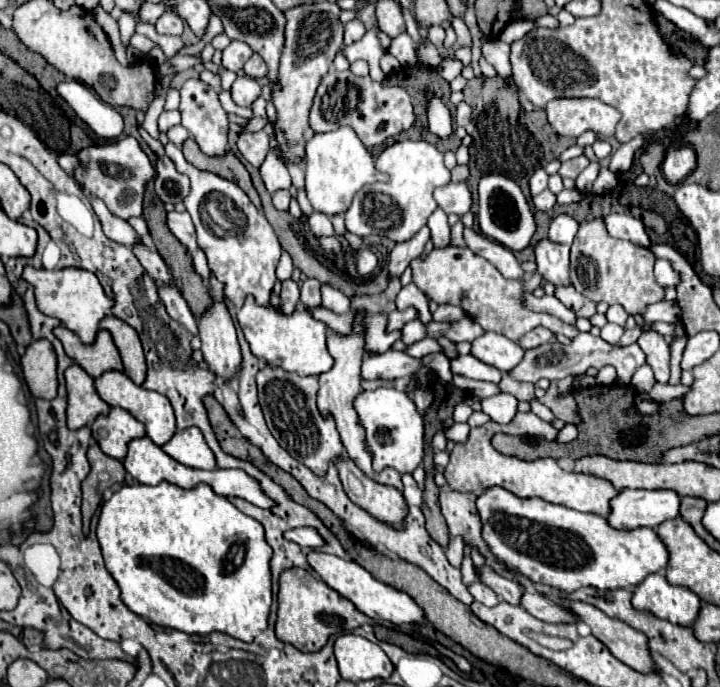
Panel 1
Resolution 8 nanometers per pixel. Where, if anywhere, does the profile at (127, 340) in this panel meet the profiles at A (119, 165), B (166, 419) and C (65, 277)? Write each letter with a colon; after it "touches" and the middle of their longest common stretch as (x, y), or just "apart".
A: apart
B: touches (130, 378)
C: touches (101, 319)

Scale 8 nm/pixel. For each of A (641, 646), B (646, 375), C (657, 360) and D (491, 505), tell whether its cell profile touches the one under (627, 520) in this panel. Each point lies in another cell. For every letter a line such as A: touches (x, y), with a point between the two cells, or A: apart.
A: apart
B: apart
C: apart
D: touches (626, 529)

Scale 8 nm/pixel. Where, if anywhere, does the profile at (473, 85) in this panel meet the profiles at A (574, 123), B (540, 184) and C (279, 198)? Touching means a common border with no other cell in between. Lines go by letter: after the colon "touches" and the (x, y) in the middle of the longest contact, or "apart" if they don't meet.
A: touches (554, 130)
B: touches (530, 178)
C: apart

